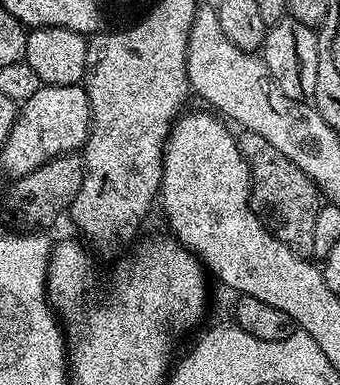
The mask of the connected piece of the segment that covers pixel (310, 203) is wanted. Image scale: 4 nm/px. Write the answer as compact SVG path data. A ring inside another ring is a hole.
M242 132L239 137L241 154L253 176L252 200L259 206L259 212L270 231L299 256L308 258L315 243L315 215L321 209L323 198L317 184L306 173L299 171L283 151L271 147L263 135Z

